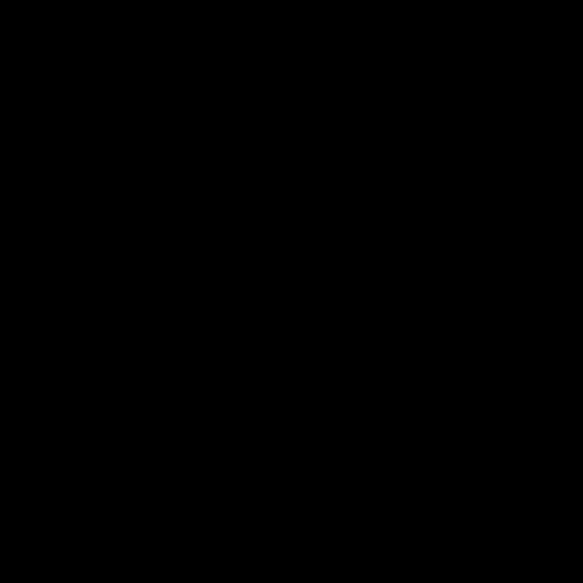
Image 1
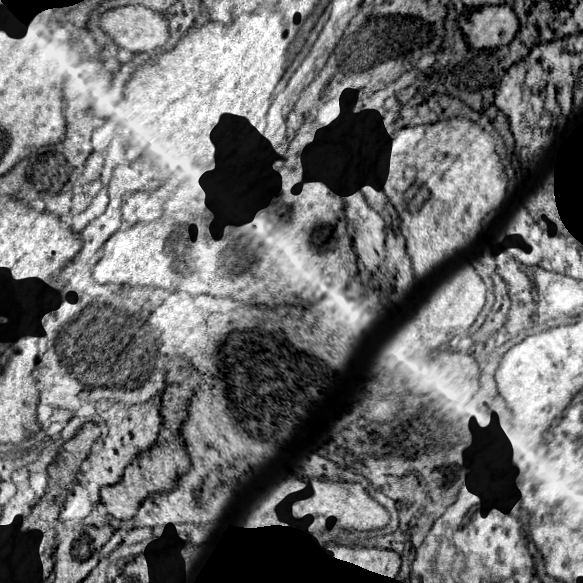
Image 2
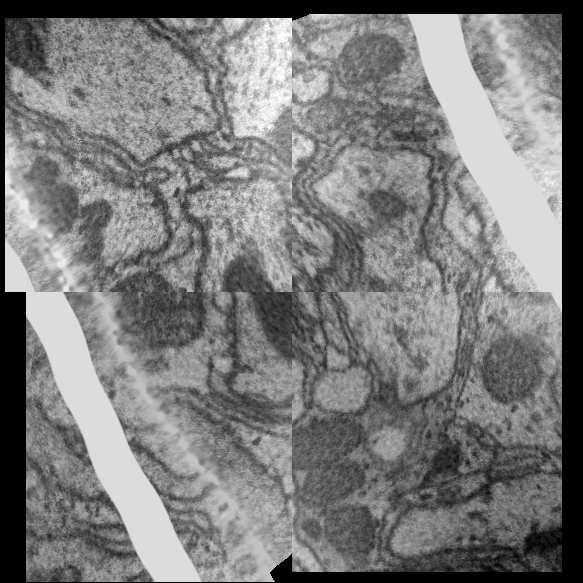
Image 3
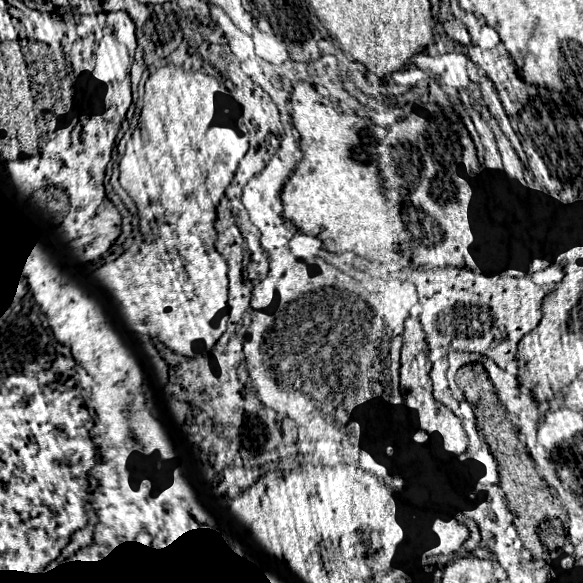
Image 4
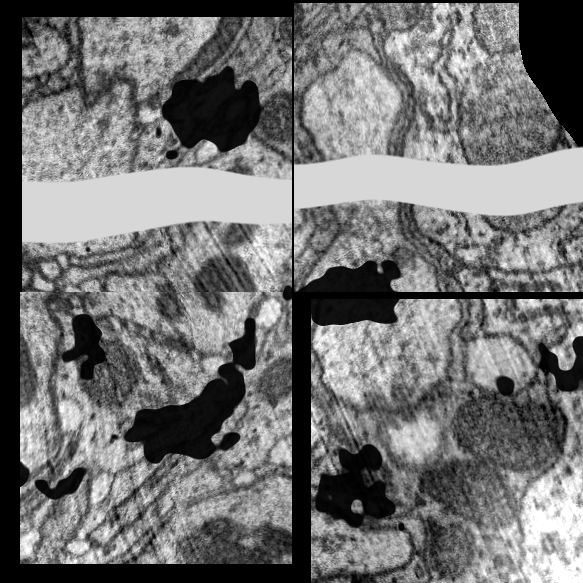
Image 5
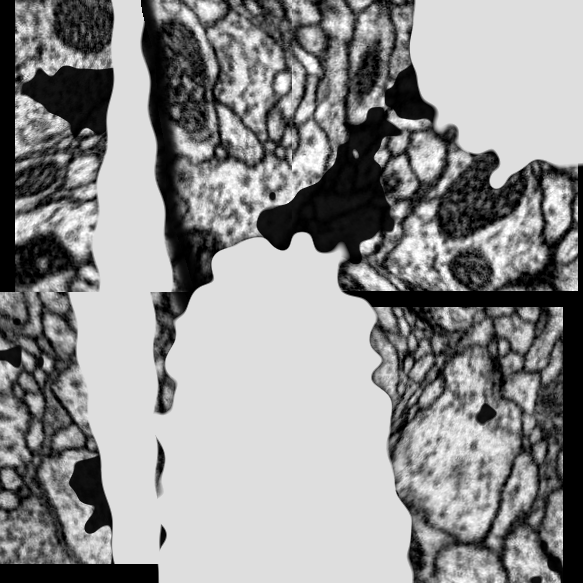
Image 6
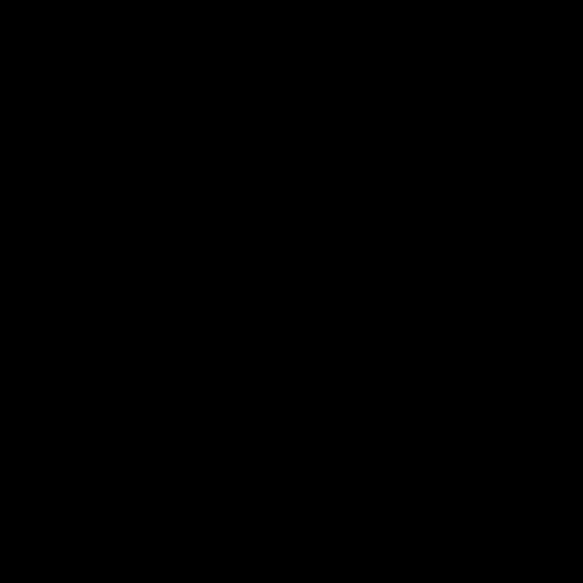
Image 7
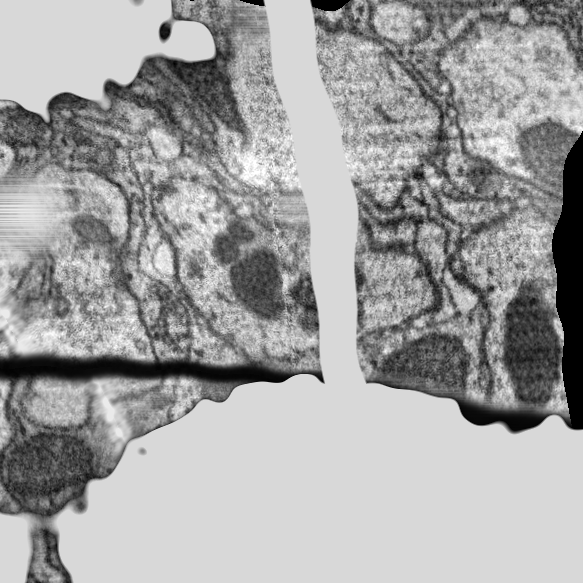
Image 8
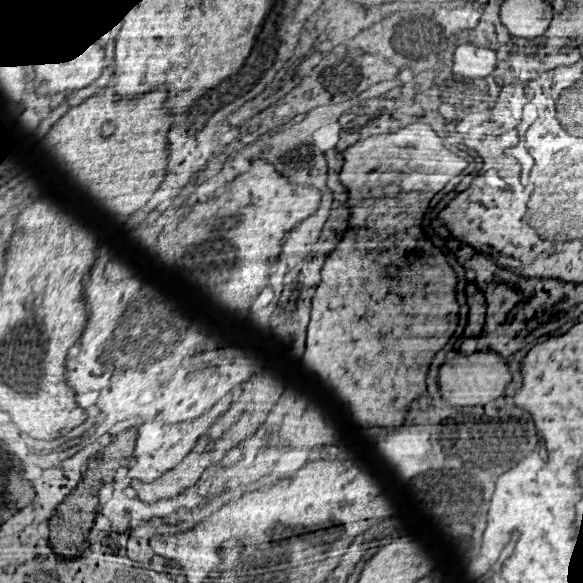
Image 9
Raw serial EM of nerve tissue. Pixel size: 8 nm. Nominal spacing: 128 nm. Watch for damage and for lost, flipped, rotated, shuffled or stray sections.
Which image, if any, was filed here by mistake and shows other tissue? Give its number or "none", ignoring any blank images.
6

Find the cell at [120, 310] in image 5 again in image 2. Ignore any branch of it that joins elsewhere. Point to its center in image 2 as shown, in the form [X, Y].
[243, 239]

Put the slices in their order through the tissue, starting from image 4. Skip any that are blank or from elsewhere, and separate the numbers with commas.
4, 2, 8, 3, 9, 5

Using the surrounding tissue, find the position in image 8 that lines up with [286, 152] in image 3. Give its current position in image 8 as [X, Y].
[543, 189]

